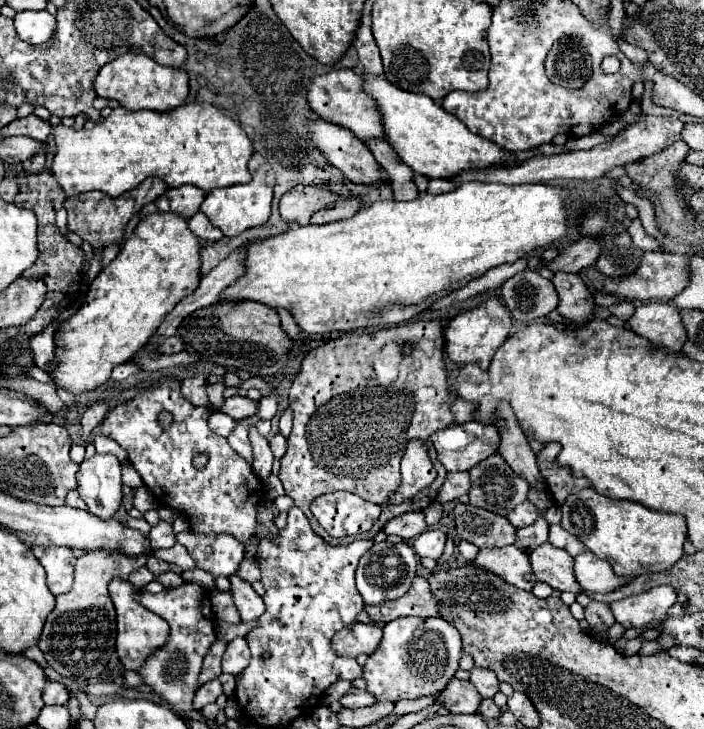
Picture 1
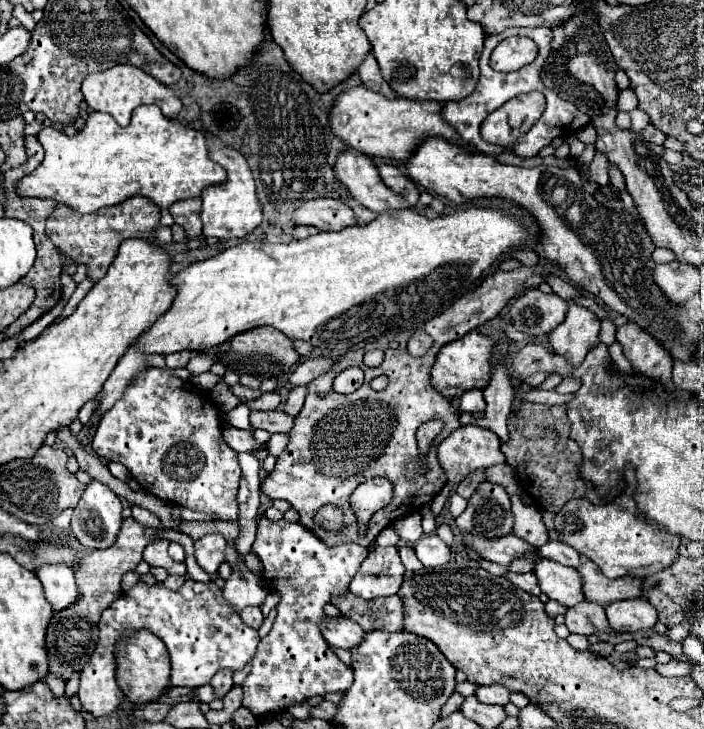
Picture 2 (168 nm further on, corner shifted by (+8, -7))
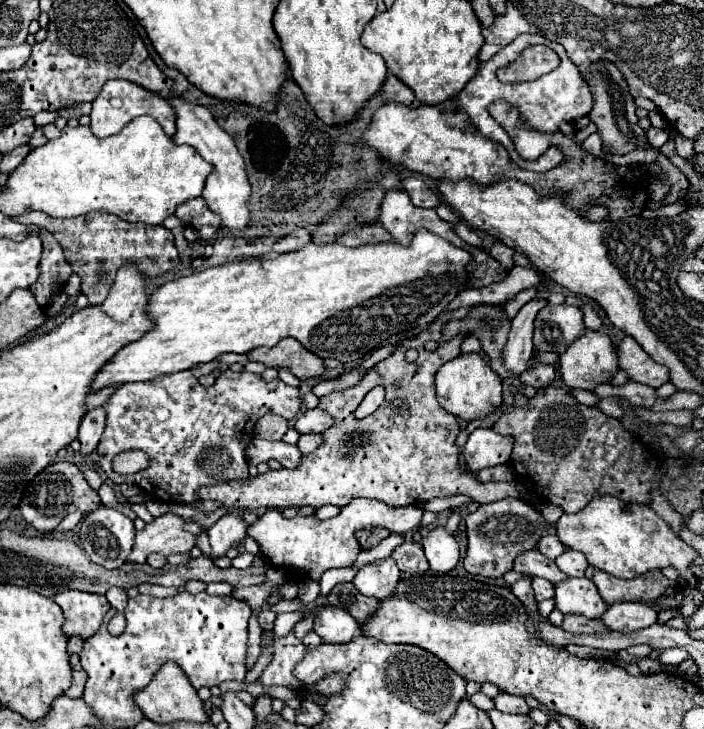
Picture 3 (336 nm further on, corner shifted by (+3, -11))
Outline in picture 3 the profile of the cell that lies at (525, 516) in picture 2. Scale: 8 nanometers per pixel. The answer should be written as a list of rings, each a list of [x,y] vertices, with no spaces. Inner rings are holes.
[[[543,536],[543,540],[539,542],[537,550],[547,556],[549,560],[555,560],[557,556],[561,556],[565,552],[565,546],[561,544],[561,540],[557,536]]]

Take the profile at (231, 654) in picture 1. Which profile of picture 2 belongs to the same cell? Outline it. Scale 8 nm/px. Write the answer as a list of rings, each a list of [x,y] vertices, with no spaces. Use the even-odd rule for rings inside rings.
[[[224,668],[224,670],[218,670],[218,672],[214,674],[214,678],[210,680],[210,684],[214,686],[218,698],[224,698],[224,694],[232,688],[232,672],[226,670],[226,668]]]

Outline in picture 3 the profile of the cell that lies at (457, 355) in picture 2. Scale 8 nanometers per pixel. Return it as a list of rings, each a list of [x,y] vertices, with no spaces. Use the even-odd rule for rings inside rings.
[[[461,354],[459,358],[443,364],[437,372],[437,402],[457,418],[471,422],[487,418],[497,406],[503,404],[501,378],[489,368],[479,354]]]

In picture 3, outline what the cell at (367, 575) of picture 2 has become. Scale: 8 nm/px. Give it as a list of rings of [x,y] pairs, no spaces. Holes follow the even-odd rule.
[[[385,558],[385,560],[371,562],[363,568],[359,568],[353,578],[353,584],[365,596],[375,596],[375,598],[383,600],[383,598],[393,596],[399,576],[401,576],[401,572],[399,572],[397,564],[393,562],[393,558]]]

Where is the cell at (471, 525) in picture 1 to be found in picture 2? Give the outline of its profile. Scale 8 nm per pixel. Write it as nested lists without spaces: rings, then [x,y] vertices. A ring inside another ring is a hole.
[[[464,534],[462,538],[476,554],[480,554],[480,558],[498,562],[504,566],[508,566],[510,560],[514,560],[514,556],[522,556],[522,552],[526,552],[526,542],[516,538],[514,534],[506,534],[506,536],[494,538],[494,540],[474,536],[474,534]]]

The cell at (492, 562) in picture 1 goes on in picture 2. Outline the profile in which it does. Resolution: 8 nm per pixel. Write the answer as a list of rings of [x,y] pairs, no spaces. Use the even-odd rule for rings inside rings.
[[[506,572],[506,578],[520,590],[524,592],[530,592],[532,596],[538,596],[540,594],[540,588],[538,588],[538,580],[534,576],[534,572],[526,572],[526,574],[514,574],[514,572]]]

